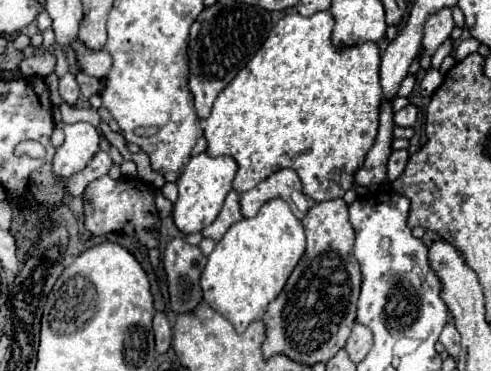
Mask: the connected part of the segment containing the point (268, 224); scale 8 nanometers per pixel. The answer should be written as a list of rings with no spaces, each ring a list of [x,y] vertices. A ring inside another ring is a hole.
[[[280,198],[266,202],[254,218],[242,218],[232,224],[208,256],[208,264],[200,278],[204,302],[228,318],[236,332],[242,334],[250,322],[264,316],[266,306],[282,292],[304,248],[302,222],[292,214],[288,202]]]

